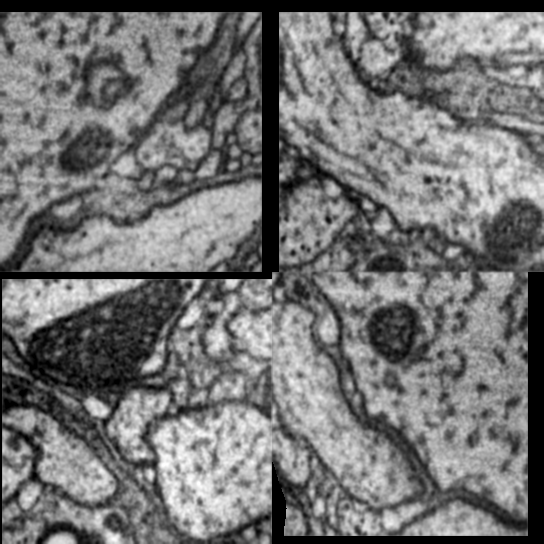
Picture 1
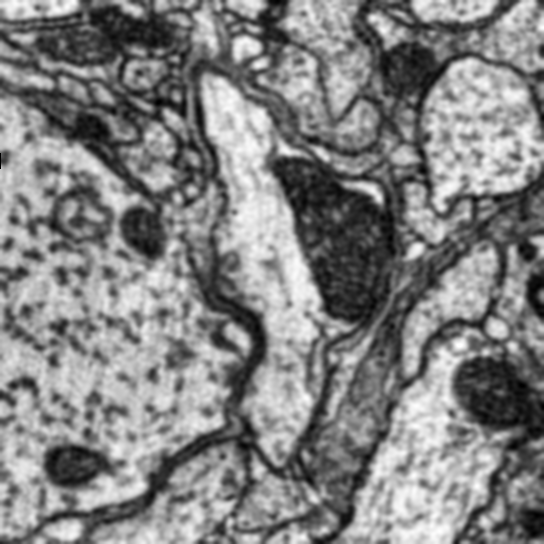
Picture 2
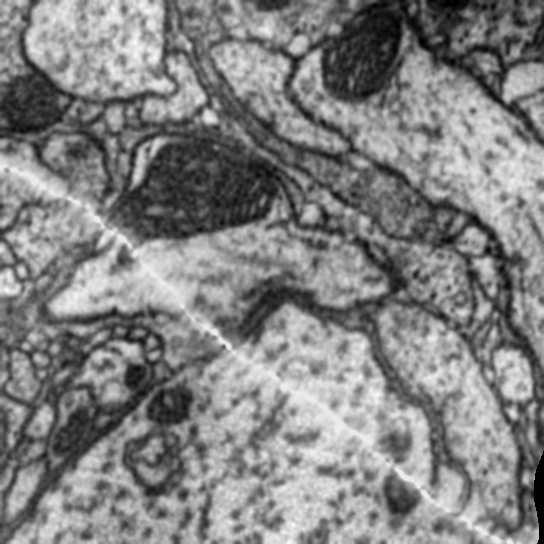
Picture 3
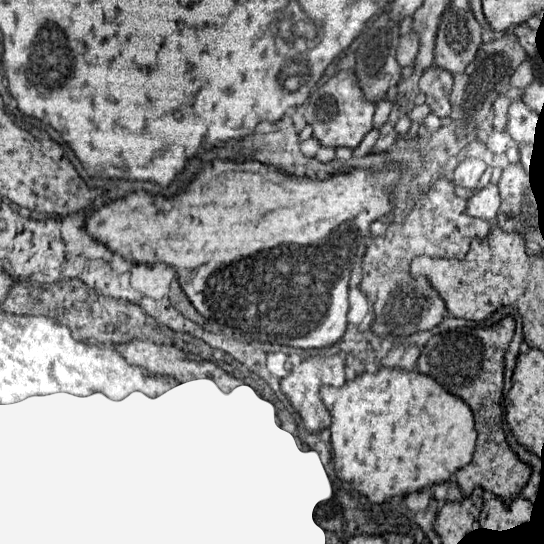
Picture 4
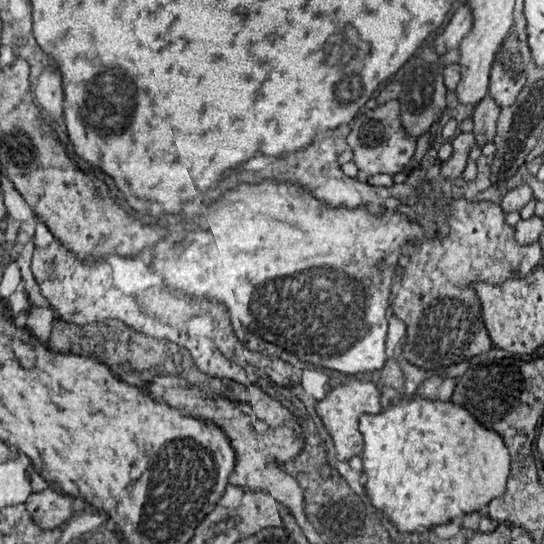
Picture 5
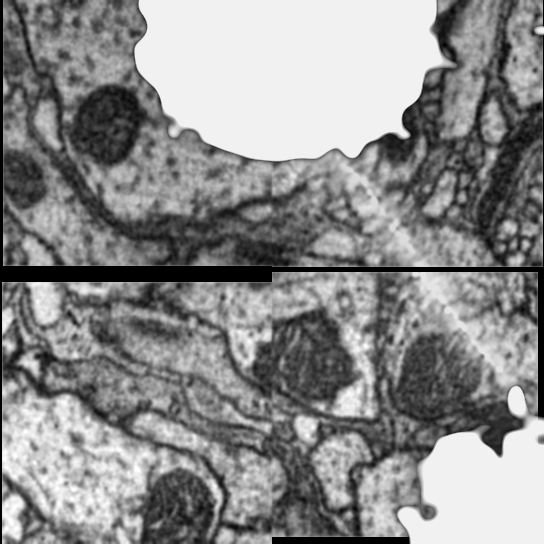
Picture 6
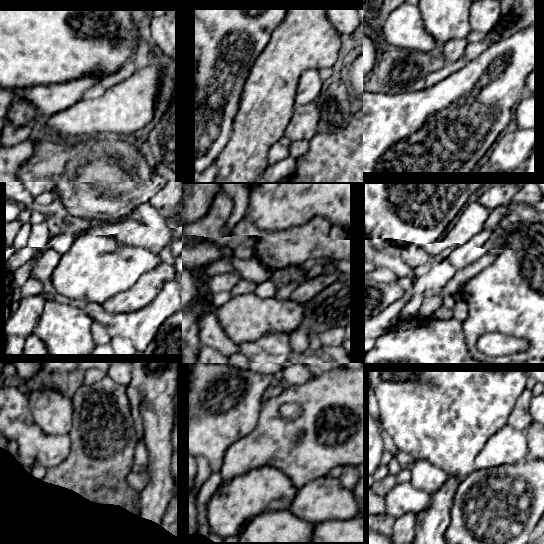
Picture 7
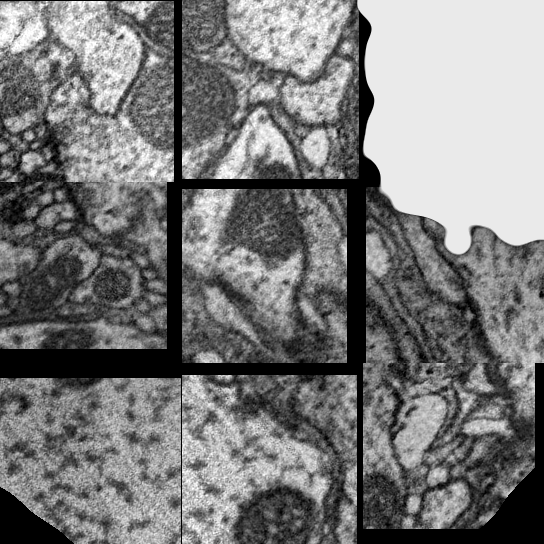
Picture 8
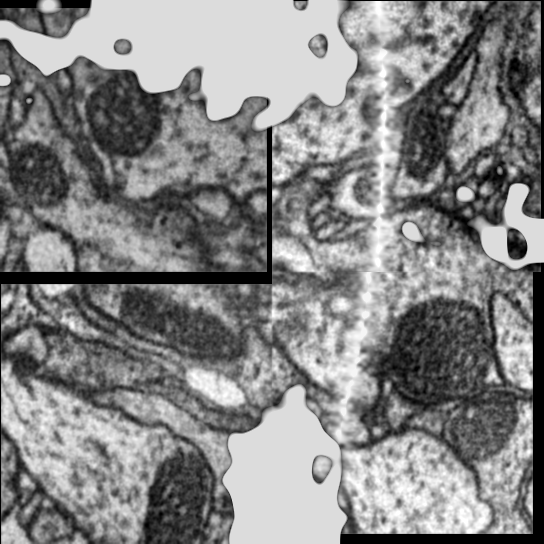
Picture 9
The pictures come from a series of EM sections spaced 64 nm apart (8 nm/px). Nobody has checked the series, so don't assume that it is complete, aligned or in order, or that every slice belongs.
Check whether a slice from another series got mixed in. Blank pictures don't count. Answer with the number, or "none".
7

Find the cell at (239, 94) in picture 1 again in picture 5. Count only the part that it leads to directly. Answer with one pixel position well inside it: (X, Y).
(453, 74)

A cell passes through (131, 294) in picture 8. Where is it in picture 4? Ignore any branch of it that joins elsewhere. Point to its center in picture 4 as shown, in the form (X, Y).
(341, 116)

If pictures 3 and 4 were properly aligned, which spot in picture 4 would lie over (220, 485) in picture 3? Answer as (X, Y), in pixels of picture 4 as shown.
(227, 11)

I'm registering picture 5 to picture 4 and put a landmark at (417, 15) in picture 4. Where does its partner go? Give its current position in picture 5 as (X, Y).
(470, 40)

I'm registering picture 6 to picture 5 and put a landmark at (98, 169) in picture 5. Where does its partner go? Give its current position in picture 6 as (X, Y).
(94, 189)

